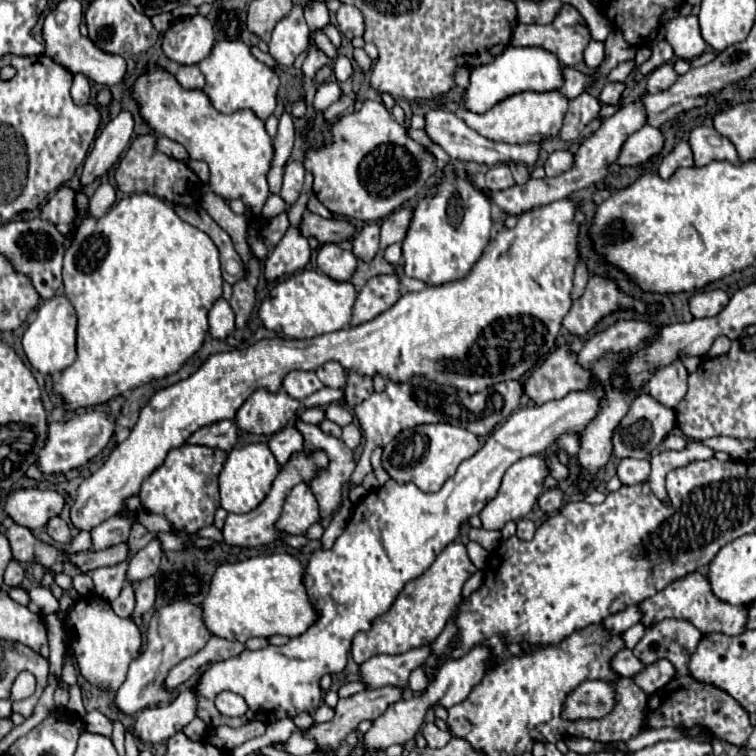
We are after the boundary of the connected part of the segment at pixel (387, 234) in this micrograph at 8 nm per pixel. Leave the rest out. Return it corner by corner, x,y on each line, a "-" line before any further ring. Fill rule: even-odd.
402,208
382,220
382,234
380,234
380,248
382,250
386,250
390,244
404,240
408,224
410,224
410,216
412,216
410,208

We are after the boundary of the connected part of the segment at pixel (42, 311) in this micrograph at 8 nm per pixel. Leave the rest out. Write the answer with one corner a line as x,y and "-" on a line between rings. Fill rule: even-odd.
64,294
44,300
42,306
38,306
34,320
28,324
28,328
24,332
22,346
28,356
28,362
40,374
62,372
76,360
76,310

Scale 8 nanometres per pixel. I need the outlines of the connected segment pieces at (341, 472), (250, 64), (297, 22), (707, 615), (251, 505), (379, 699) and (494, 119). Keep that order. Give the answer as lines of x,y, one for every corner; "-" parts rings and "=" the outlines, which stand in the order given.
298,418
298,420
296,420
296,428
298,428
298,432
304,436
304,446
302,446
302,452
304,452
304,454
312,454
312,452
322,450
322,452
326,452
326,456
328,456
328,466
326,466
326,468
320,468
320,470
314,474
314,478
308,482
312,494
316,496
316,500
318,500
318,504
320,504
320,516
322,516
322,520
326,520
326,518
330,518
330,516
336,512
336,508
340,506
342,486
348,482
350,474
354,472
354,466
356,466
354,452
352,452
340,438
322,432
320,426
306,424
306,422
302,422
302,420
=
216,42
208,60
202,60
198,66
206,76
206,86
202,90
208,94
212,106
218,112
232,114
236,110
248,108
262,120
274,112
280,80
274,70
252,56
250,48
244,42
=
294,6
292,12
286,18
282,18
272,32
272,40
268,44
270,56
282,66
292,66
296,56
308,48
308,42
310,30
306,26
302,8
=
690,572
688,576
668,584
668,588
660,590
656,596
640,602
642,610
642,624
652,626
664,618
678,618
678,620
688,620
692,622
700,632
724,632
728,636
738,636
746,630
748,624
748,606
734,606
728,602
722,602
720,598
714,596
710,580
702,572
=
262,442
256,444
246,444
242,448
234,448
226,462
224,468
220,472
220,506
226,512
234,512
234,514
246,514
250,510
254,510
270,492
274,478
278,476
278,462
272,456
272,452
268,452
268,446
=
384,686
374,690
358,692
350,698
342,698
334,708
336,714
330,722
318,724
308,730
308,738
314,738
320,752
326,754
328,748
336,748
346,734
356,730
362,720
376,720
386,712
390,704
402,700
404,688
398,686
=
552,90
552,92
518,92
518,94
498,102
486,114
464,112
464,108
458,108
456,114
470,128
474,128
480,136
484,136
488,140
506,142
506,144
526,144
526,142
546,142
556,138
560,134
562,124
564,124
568,104
570,104
570,100
560,90

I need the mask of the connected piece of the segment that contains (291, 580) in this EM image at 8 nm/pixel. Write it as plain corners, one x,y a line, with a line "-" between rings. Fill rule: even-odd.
286,552
222,564
210,582
210,592
202,606
204,624
208,624
214,636
238,642
256,636
270,638
274,634
296,638
318,620
318,612
308,598
304,576
306,568
300,558

